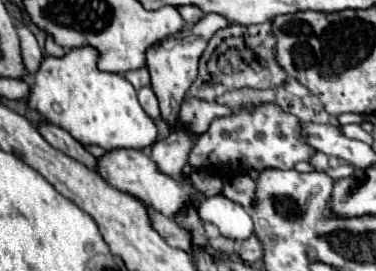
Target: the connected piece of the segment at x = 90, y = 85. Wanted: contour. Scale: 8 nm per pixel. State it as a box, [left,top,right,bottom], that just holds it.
[28,46,156,150]

